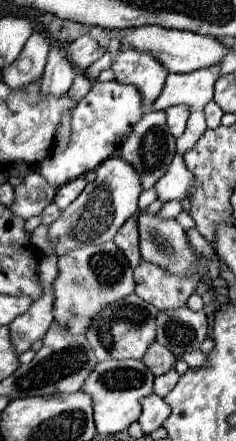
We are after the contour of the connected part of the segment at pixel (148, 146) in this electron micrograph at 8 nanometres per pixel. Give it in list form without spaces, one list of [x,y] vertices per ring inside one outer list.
[[[147,111],[143,119],[133,127],[127,141],[121,143],[119,155],[127,159],[127,163],[133,163],[143,179],[143,189],[153,187],[159,177],[165,175],[167,167],[171,165],[171,159],[175,155],[175,137],[167,129],[167,115],[165,111]]]

